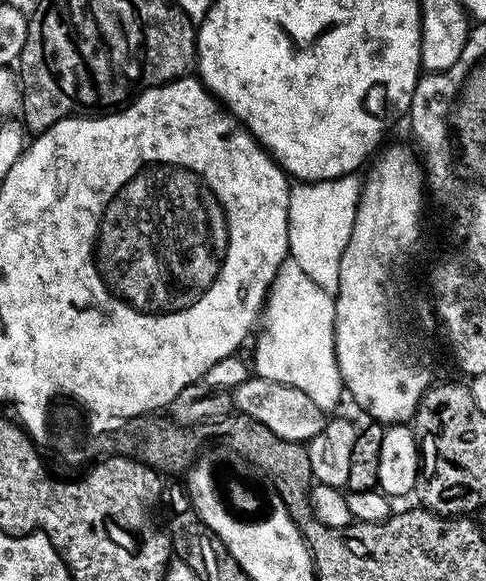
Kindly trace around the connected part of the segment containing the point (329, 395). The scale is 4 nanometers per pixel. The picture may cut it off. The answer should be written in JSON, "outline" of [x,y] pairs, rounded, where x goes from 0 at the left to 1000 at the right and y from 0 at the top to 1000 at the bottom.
{"outline":[[[586,449],[547,506],[539,551],[523,580],[533,647],[613,666],[613,673],[630,673],[658,704],[681,707],[712,676],[691,616],[689,554],[685,506],[654,494],[609,449]]]}

